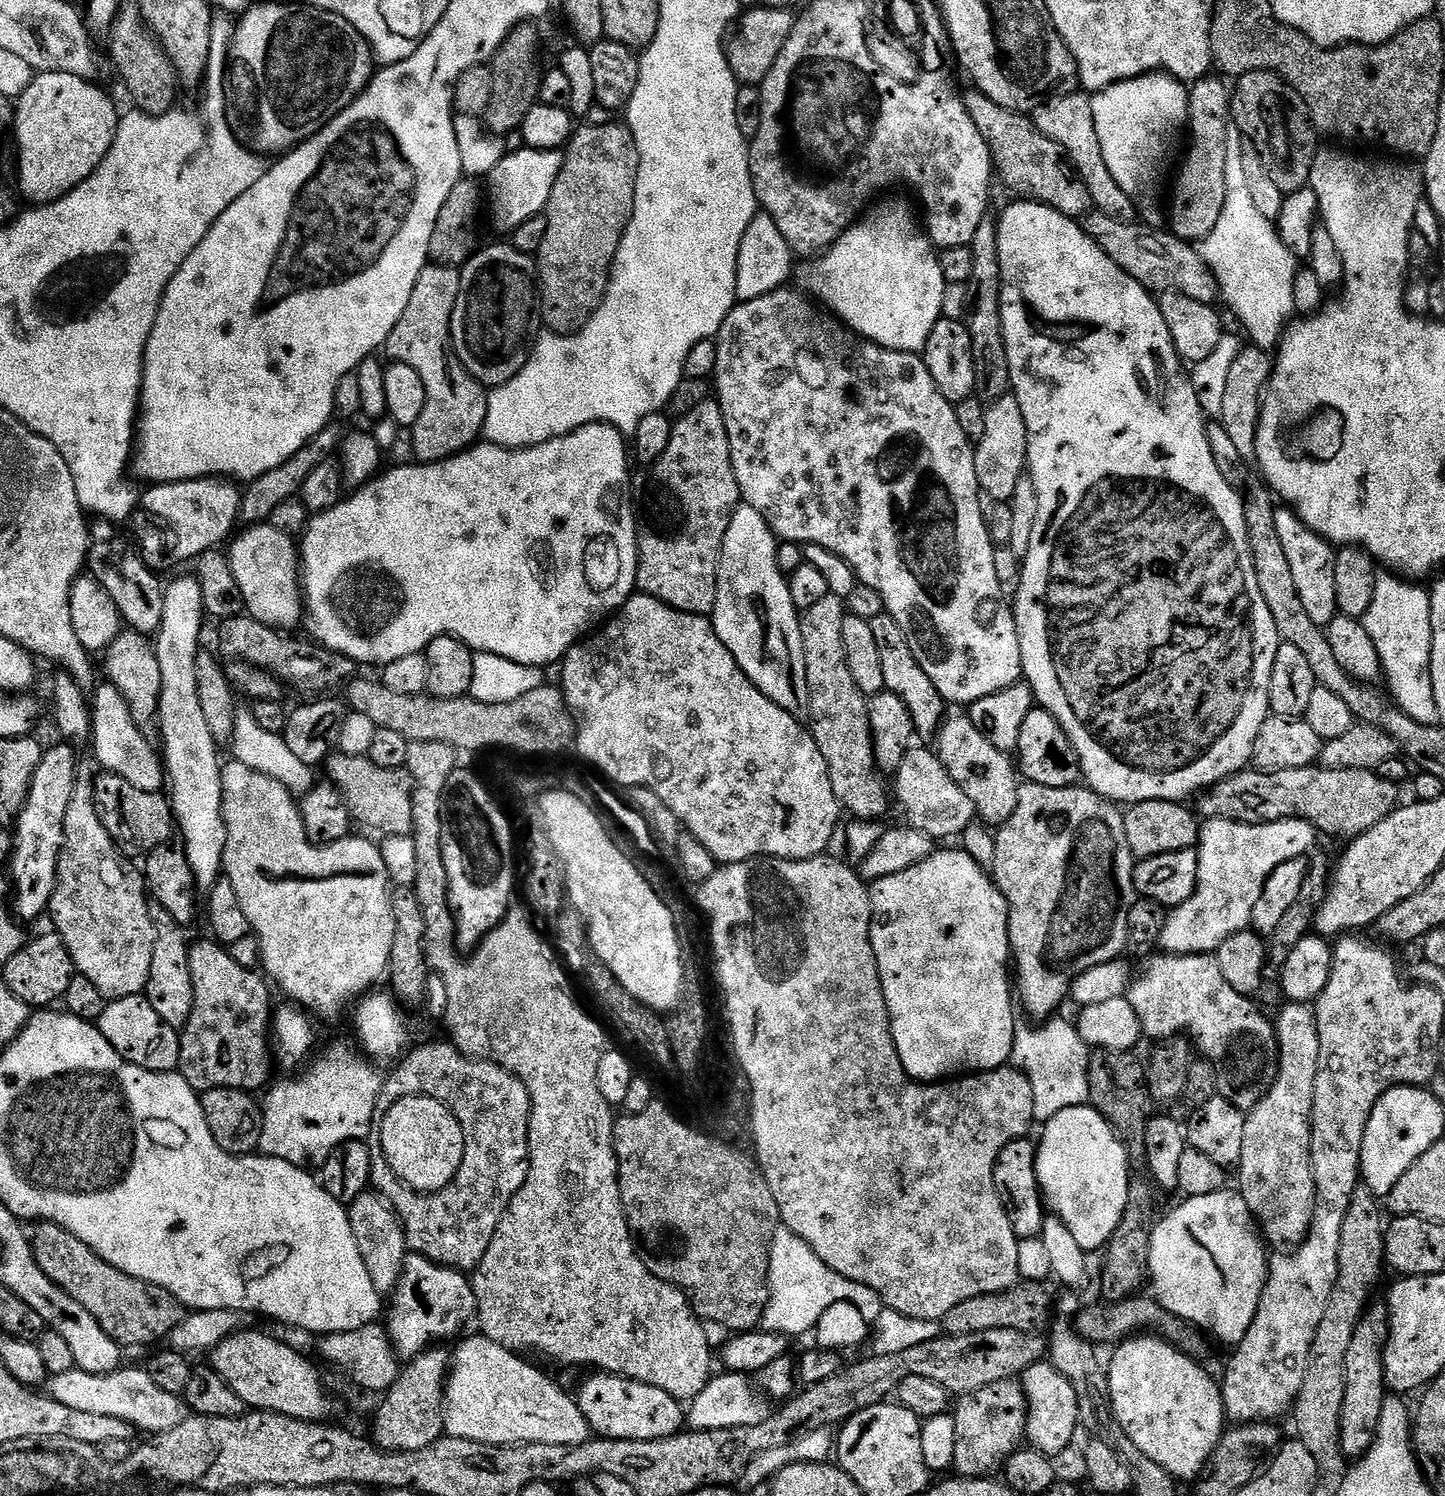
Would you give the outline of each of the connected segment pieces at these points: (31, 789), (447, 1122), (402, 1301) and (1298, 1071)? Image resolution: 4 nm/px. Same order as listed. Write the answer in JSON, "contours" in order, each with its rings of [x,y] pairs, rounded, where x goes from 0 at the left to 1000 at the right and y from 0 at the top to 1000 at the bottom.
{"contours":[[[[42,496],[39,500],[35,501],[28,508],[27,506],[24,509],[22,523],[18,527],[19,533],[11,548],[11,559],[8,559],[7,591],[10,594],[10,610],[15,616],[25,615],[30,610],[31,612],[36,603],[39,580],[44,562],[44,547],[53,521],[54,505],[50,503],[49,500],[48,497]]],[[[284,733],[276,735],[268,741],[262,751],[261,761],[268,779],[272,785],[290,799],[299,799],[306,796],[316,786],[322,771],[322,761],[320,760],[319,751],[313,747],[310,739],[297,733]]],[[[283,839],[280,844],[277,856],[270,864],[271,872],[268,872],[269,885],[267,890],[274,906],[284,908],[290,904],[310,897],[312,893],[318,894],[321,887],[327,884],[329,878],[329,868],[327,856],[322,851],[316,848],[307,848],[293,840]]],[[[891,670],[888,672],[886,680],[882,682],[883,697],[886,700],[883,723],[873,737],[863,744],[861,749],[857,796],[871,816],[874,828],[880,834],[881,832],[883,836],[894,836],[905,827],[908,807],[911,805],[907,761],[909,721],[912,713],[912,689],[911,677],[906,672]]]]}

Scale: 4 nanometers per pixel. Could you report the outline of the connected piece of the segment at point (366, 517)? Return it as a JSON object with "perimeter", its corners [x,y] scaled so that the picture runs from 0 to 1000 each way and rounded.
{"perimeter":[[[406,283],[398,286],[394,291],[387,291],[369,299],[355,301],[332,295],[311,307],[304,307],[302,310],[284,309],[280,313],[266,315],[251,326],[246,327],[242,334],[241,332],[236,334],[228,341],[217,344],[209,356],[208,364],[206,364],[209,406],[212,410],[212,420],[213,417],[214,424],[219,427],[217,428],[239,441],[246,442],[249,445],[265,445],[284,437],[291,437],[304,425],[319,428],[327,436],[338,436],[364,445],[379,447],[379,444],[387,445],[390,438],[408,424],[410,418],[431,406],[435,399],[441,395],[440,382],[443,368],[440,364],[440,346],[435,324],[436,302],[433,297],[432,299],[429,297],[429,294],[430,290],[421,283]]]}

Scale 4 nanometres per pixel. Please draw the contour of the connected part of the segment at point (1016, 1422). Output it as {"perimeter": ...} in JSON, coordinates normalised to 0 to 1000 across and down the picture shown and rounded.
{"perimeter":[[[703,922],[686,925],[661,936],[660,972],[661,986],[671,989],[680,989],[691,985],[695,978],[709,965],[709,954],[711,950],[711,938]]]}

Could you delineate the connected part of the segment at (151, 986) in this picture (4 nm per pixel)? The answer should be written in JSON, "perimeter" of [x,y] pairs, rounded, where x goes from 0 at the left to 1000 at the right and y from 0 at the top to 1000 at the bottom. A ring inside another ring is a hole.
{"perimeter":[[[103,604],[102,610],[107,618],[107,630],[101,668],[102,672],[109,678],[109,680],[112,680],[112,683],[115,683],[118,687],[126,689],[129,686],[129,683],[131,680],[131,675],[134,672],[134,659],[130,645],[131,628],[127,626],[127,622],[122,618],[124,617],[116,612],[111,604]]]}

